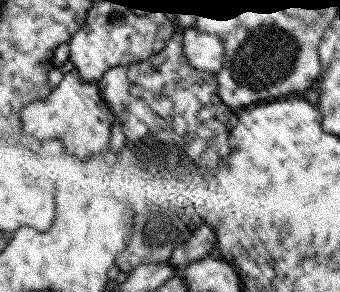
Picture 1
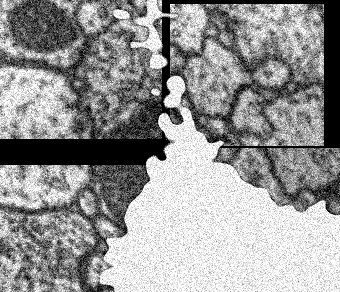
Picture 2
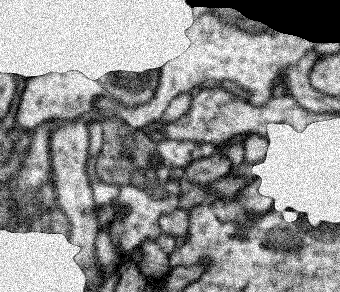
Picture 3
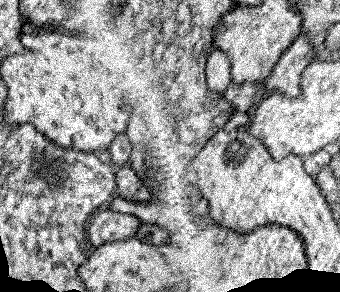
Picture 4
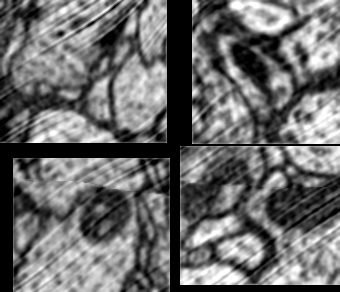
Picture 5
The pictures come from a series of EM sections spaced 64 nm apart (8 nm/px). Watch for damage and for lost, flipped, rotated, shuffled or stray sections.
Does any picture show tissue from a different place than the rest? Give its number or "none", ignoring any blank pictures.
3

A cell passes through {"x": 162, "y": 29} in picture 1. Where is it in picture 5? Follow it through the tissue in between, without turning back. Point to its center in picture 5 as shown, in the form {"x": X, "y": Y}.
{"x": 155, "y": 23}

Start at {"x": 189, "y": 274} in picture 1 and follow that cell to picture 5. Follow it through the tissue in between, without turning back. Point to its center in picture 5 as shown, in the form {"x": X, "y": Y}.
{"x": 244, "y": 249}

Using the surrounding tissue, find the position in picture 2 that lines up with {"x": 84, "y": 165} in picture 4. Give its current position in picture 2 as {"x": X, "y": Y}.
{"x": 60, "y": 217}

